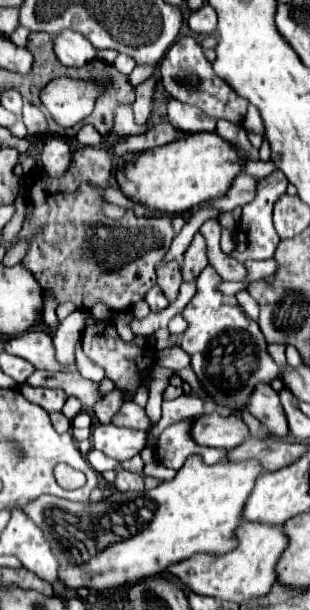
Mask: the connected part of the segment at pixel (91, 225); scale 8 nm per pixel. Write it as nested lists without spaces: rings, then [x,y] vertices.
[[[106,147],[78,149],[64,177],[50,179],[38,171],[32,173],[28,197],[34,213],[24,221],[20,231],[22,237],[30,239],[30,251],[22,265],[34,273],[44,289],[54,291],[58,303],[74,301],[78,309],[88,311],[94,303],[102,301],[112,311],[126,311],[146,295],[150,309],[162,311],[168,299],[154,283],[156,265],[174,239],[172,219],[136,217],[128,211],[122,219],[114,221],[100,211],[96,187],[108,185],[114,171],[112,157],[112,149]]]

